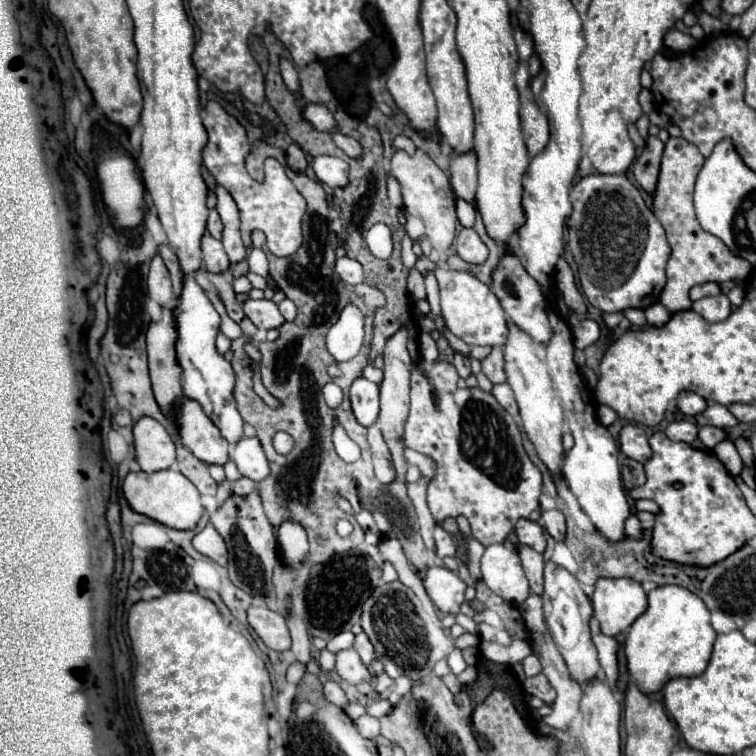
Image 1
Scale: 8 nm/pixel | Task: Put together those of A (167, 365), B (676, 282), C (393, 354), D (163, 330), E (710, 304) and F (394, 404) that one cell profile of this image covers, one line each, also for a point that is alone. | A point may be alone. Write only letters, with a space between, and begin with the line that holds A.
A D
B
C F
E

